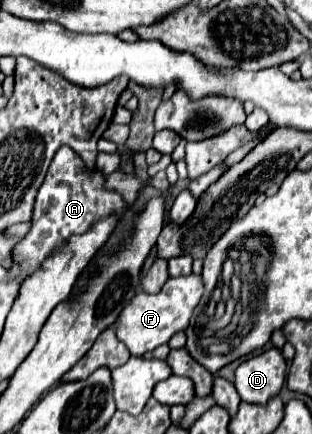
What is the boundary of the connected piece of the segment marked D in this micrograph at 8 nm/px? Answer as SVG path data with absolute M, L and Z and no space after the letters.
M271 347L243 361L235 371L235 389L245 403L265 405L275 397L287 373L287 361L277 347Z

